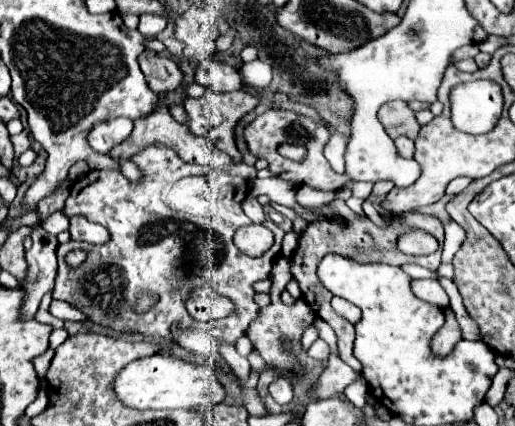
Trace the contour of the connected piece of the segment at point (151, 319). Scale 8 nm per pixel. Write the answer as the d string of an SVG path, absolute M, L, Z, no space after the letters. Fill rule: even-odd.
M149 146L133 160L143 170L143 180L139 184L129 182L123 174L113 170L91 170L71 184L71 194L65 202L63 214L69 218L85 216L93 222L103 224L109 228L111 240L105 246L87 244L85 252L89 252L89 256L77 268L71 268L65 262L65 256L75 250L77 242L59 244L59 274L55 280L53 298L75 306L93 324L127 334L143 334L151 338L163 338L167 342L177 342L177 336L171 330L173 326L201 326L197 320L191 320L185 302L191 298L191 292L199 288L199 280L207 280L209 270L215 270L215 266L225 262L225 268L233 270L233 300L237 300L237 314L219 320L213 336L227 344L235 344L241 336L247 334L251 320L255 320L259 314L259 306L253 300L255 290L251 292L249 286L255 280L269 276L271 264L281 252L281 240L285 232L271 220L265 220L263 226L275 234L275 244L259 258L251 258L233 244L235 230L253 224L241 210L241 200L247 192L247 184L241 178L231 178L225 174L227 180L237 184L237 204L221 204L217 218L183 216L163 204L163 188L171 186L179 178L206 175L208 167L185 163L177 158L171 148L163 146ZM239 186L243 186L243 192L239 192ZM145 294L157 296L157 304L149 312L135 312L135 300Z

